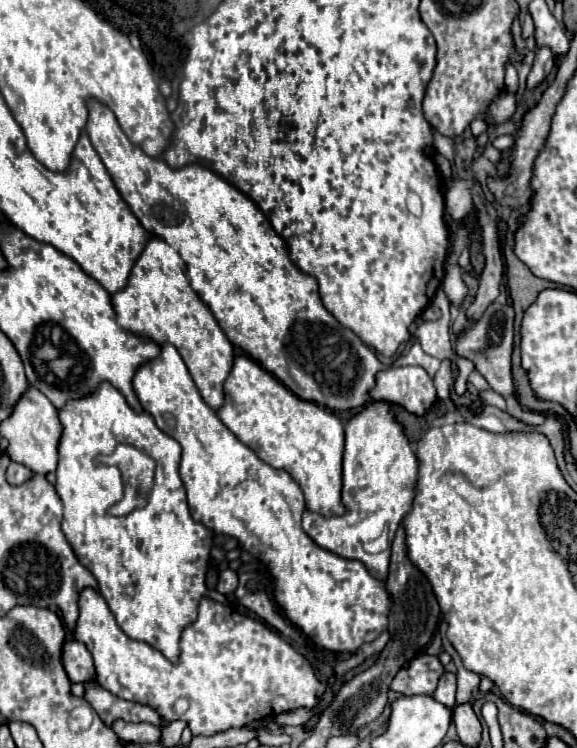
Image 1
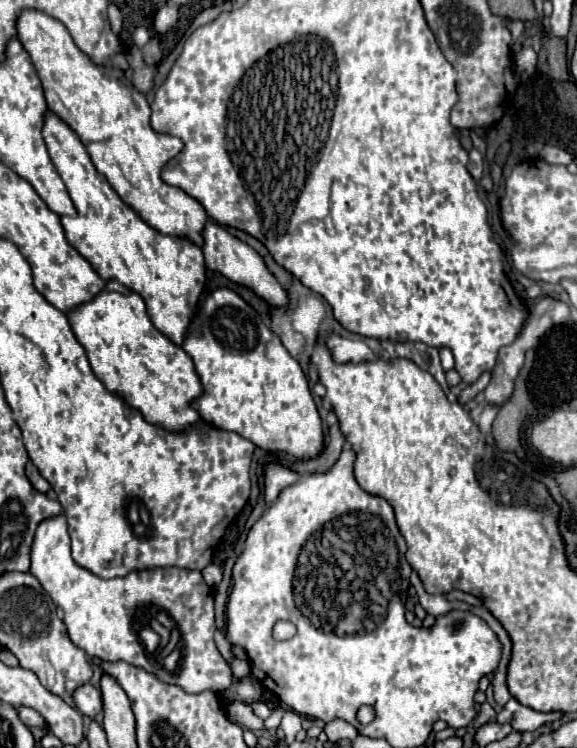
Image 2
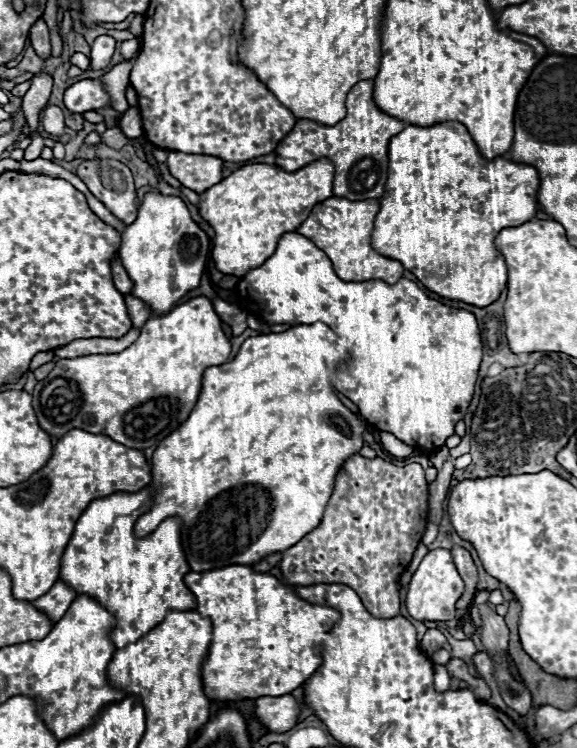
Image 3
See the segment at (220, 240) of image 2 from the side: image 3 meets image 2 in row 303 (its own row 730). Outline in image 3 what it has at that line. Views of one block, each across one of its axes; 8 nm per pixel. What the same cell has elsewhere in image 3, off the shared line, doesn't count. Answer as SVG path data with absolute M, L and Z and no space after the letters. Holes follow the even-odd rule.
M262 696L256 700L256 718L268 732L288 732L298 718L300 704L294 696Z

